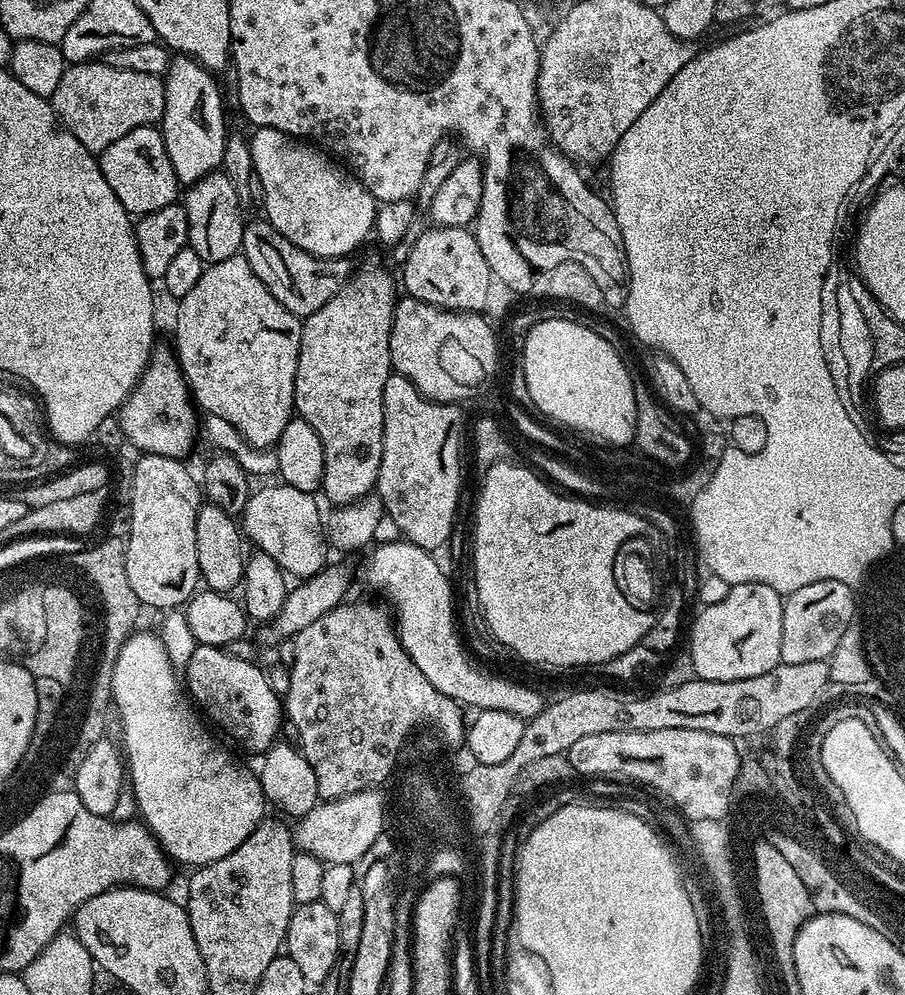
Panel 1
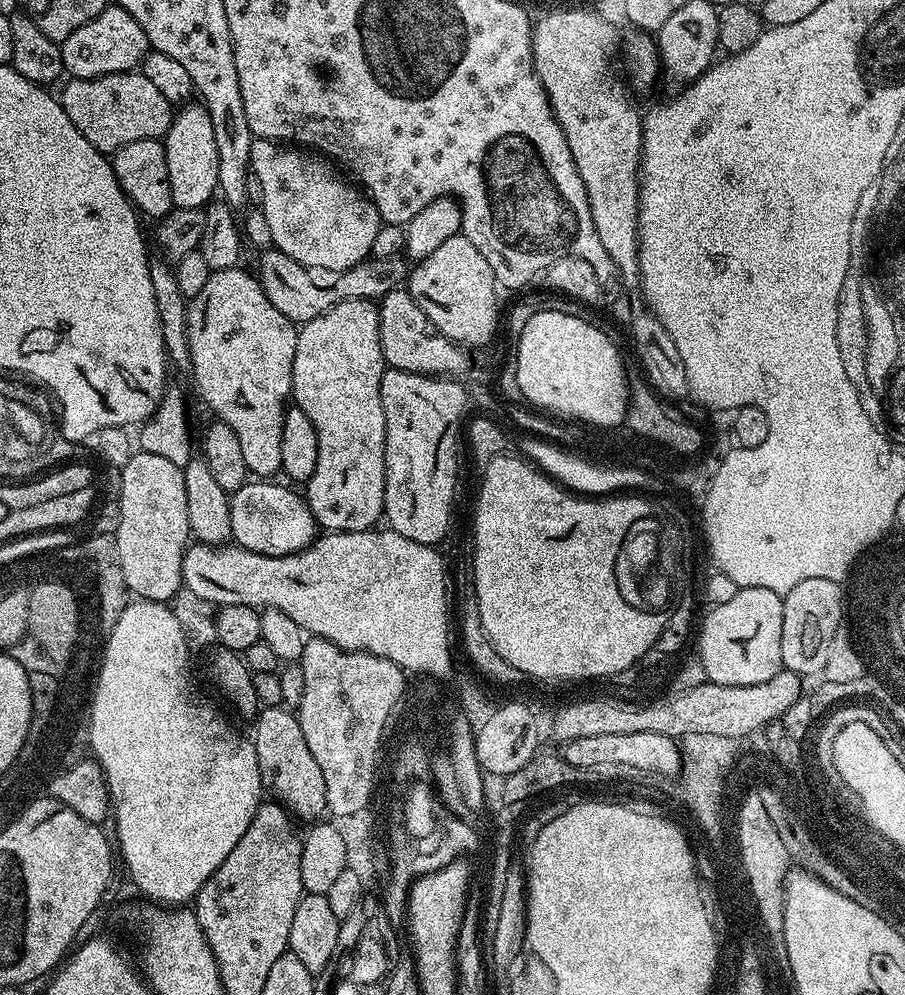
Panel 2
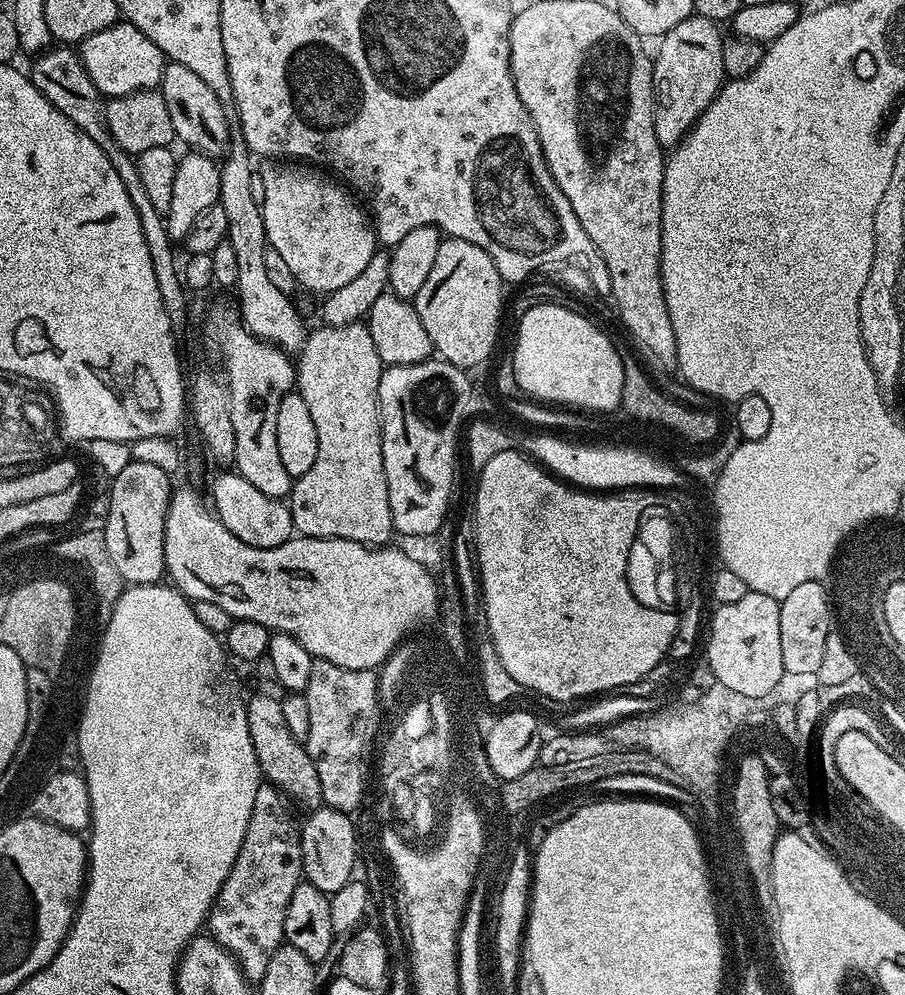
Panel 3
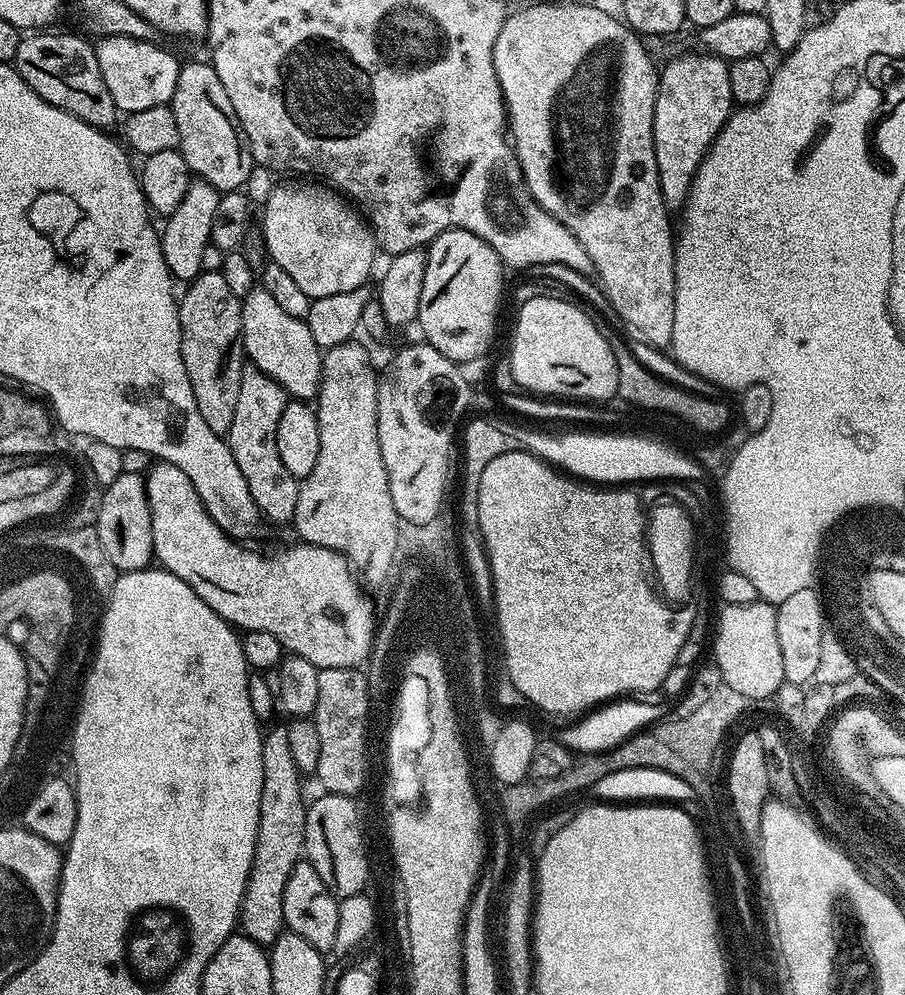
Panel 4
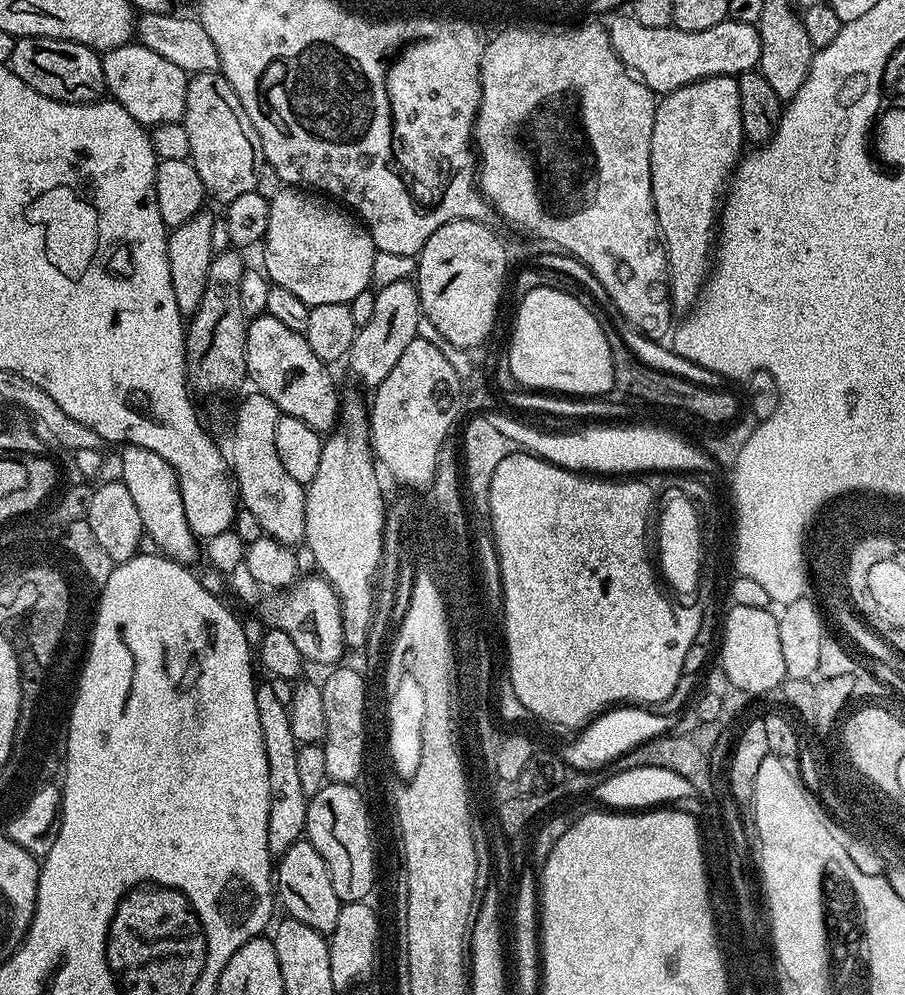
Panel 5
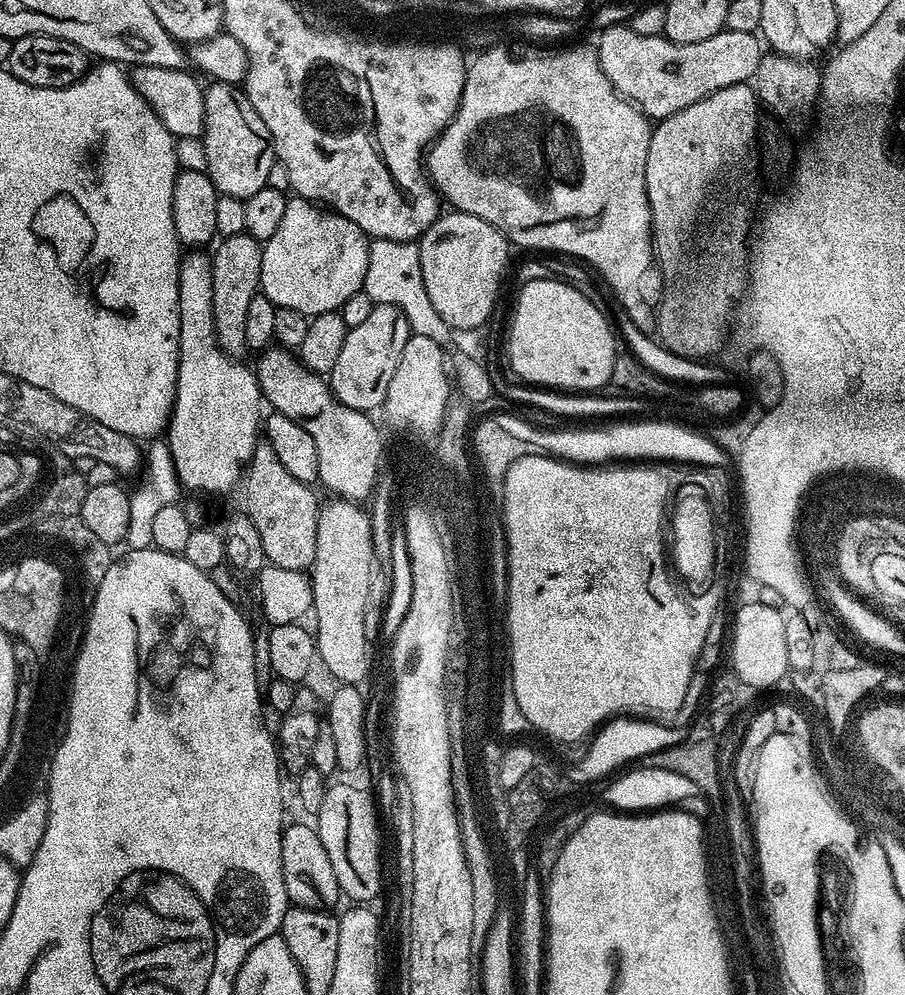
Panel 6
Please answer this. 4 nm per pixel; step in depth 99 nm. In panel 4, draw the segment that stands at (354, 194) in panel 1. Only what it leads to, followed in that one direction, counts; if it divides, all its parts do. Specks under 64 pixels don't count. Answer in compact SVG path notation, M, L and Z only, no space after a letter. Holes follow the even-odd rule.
M320 182L312 183L316 184L280 184L269 194L262 231L267 259L282 266L298 282L298 290L310 298L363 288L369 283L372 263L378 257L369 221L339 191Z

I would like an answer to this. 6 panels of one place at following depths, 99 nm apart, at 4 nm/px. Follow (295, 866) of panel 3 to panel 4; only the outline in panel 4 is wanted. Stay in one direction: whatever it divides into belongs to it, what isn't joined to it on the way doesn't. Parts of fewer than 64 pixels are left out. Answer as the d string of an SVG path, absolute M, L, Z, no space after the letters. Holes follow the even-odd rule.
M287 727L272 728L263 733L262 742L262 798L258 814L258 834L254 846L254 862L250 878L240 907L238 928L255 944L271 946L281 932L285 931L282 914L282 894L286 890L286 878L290 870L301 863L304 856L304 835L306 834L306 799L300 793L302 773L294 766L290 754Z

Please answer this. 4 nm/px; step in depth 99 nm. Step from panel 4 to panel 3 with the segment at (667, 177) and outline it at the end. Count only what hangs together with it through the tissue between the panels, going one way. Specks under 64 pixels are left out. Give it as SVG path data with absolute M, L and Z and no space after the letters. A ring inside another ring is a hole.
M693 14L659 37L660 49L654 52L652 60L652 91L656 101L654 130L661 146L679 144L725 85L722 66L725 37L720 36L720 28L717 21Z

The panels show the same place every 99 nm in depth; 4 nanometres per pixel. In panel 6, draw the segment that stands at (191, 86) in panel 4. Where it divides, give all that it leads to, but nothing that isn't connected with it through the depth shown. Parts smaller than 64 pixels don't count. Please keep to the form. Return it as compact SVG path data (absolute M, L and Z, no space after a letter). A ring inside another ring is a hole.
M209 83L204 88L204 131L202 133L208 176L221 196L246 201L258 190L269 187L274 153L266 122L250 106L237 85Z

